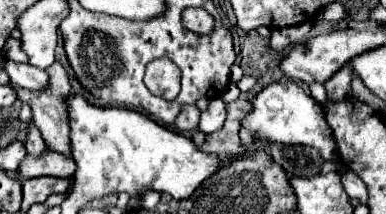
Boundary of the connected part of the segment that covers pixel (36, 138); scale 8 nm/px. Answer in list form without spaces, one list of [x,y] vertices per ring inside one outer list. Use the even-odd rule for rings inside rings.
[[[31,120],[28,126],[26,151],[33,156],[40,156],[45,148],[47,148],[46,143],[39,129],[35,126],[33,120]]]

